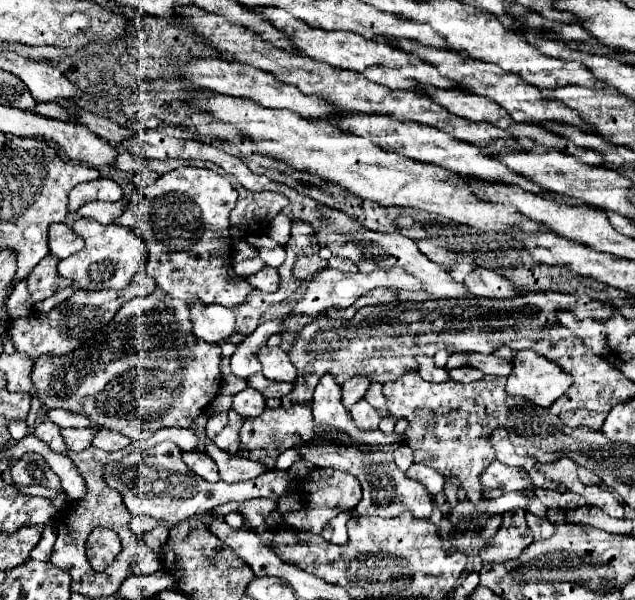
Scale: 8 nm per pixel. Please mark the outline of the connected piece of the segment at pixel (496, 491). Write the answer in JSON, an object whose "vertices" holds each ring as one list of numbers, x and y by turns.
{"vertices":[[493,462,489,470,481,474,481,482,485,498,499,498,505,492,525,490,529,483,521,474,521,468,507,466,503,462]]}

